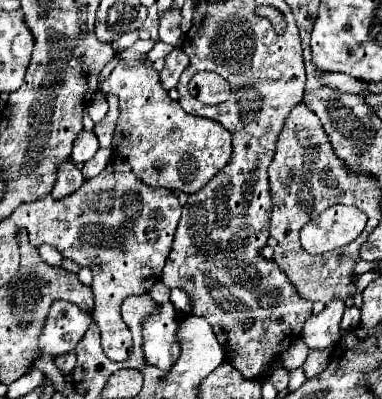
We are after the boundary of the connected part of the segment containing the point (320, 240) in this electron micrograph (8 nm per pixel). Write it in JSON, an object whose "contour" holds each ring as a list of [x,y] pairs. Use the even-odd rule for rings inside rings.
{"contour":[[[334,205],[310,219],[300,231],[300,243],[310,255],[328,253],[354,241],[366,225],[366,215],[356,207]]]}

